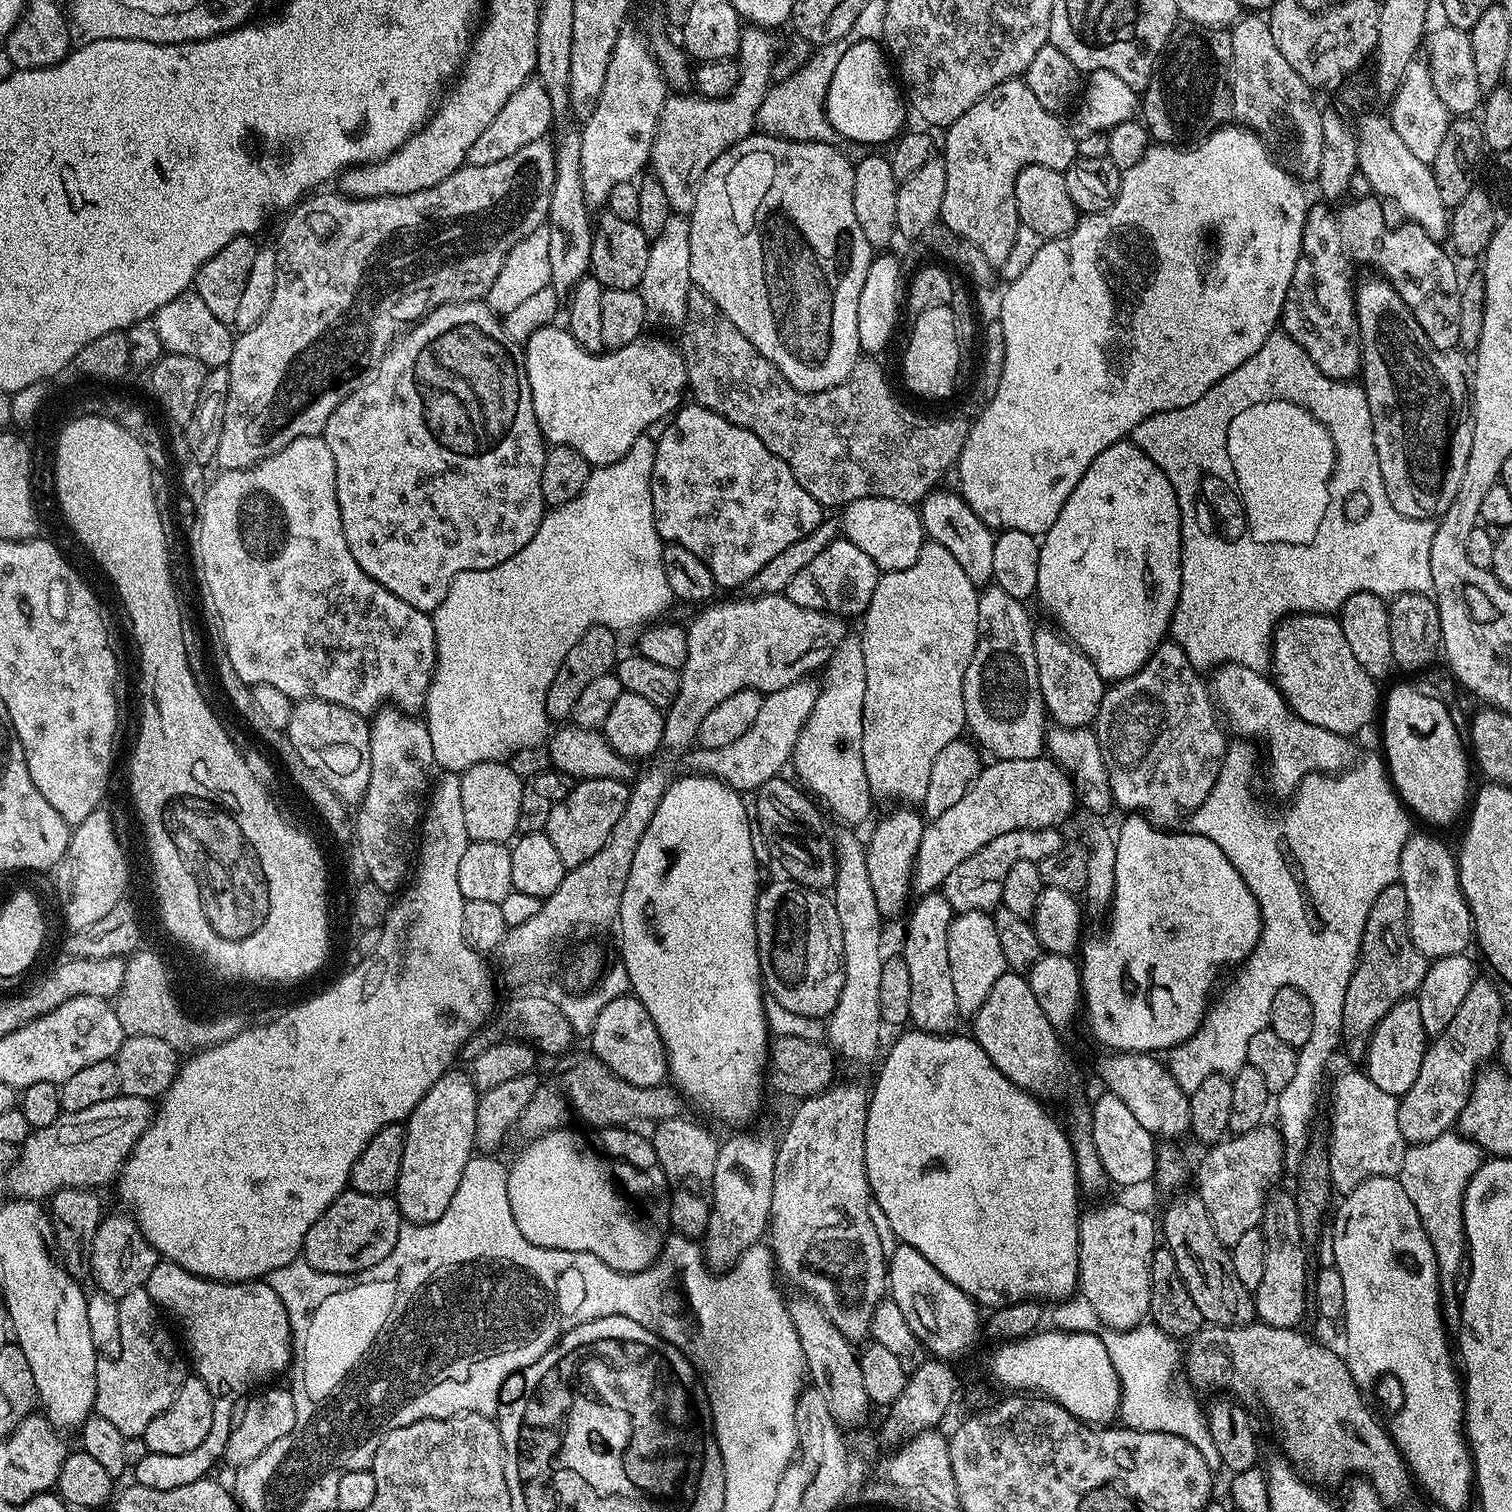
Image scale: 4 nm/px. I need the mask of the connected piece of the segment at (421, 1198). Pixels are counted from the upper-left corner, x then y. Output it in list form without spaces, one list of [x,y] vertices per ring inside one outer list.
[[[449,1070],[426,1090],[422,1102],[408,1115],[404,1129],[402,1170],[394,1189],[401,1217],[410,1224],[438,1222],[462,1182],[464,1167],[474,1154],[474,1118],[478,1089],[467,1071]]]

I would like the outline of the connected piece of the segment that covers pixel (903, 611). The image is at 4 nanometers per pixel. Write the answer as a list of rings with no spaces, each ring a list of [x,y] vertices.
[[[925,543],[912,566],[897,572],[885,571],[874,586],[874,594],[870,598],[870,606],[863,613],[864,629],[858,632],[862,642],[862,658],[866,658],[866,698],[862,710],[862,766],[866,766],[866,782],[873,797],[880,800],[896,800],[892,802],[923,802],[926,798],[926,786],[930,783],[930,766],[934,766],[934,758],[938,758],[938,750],[952,740],[961,739],[966,732],[966,706],[964,705],[964,675],[966,666],[970,666],[970,658],[974,658],[974,646],[978,639],[978,588],[966,578],[966,570],[958,566],[954,554],[941,544]]]

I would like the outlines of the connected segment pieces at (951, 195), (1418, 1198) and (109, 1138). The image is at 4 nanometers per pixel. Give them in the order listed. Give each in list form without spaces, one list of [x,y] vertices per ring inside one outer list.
[[[1017,78],[1014,80],[1007,80],[998,86],[994,86],[994,90],[990,90],[978,102],[974,102],[974,106],[970,106],[970,110],[966,110],[966,114],[962,114],[962,118],[958,118],[952,124],[949,124],[944,136],[944,153],[942,159],[946,166],[946,194],[942,194],[942,210],[940,211],[940,220],[943,227],[947,231],[952,232],[955,236],[961,236],[964,240],[970,241],[974,246],[978,246],[978,250],[982,250],[982,254],[986,254],[986,262],[990,262],[993,266],[999,266],[1006,262],[1010,250],[1014,247],[1014,234],[1018,234],[1018,230],[1022,227],[1020,219],[1018,218],[1018,210],[1014,202],[1014,182],[1018,178],[1018,174],[1026,166],[1031,164],[1041,164],[1042,166],[1050,166],[1054,170],[1067,173],[1072,165],[1078,159],[1078,140],[1066,125],[1060,121],[1061,117],[1055,112],[1042,108],[1041,103],[1038,102],[1034,96],[1030,86],[1028,86],[1023,79]]]
[[[1452,1130],[1428,1143],[1409,1145],[1404,1152],[1402,1170],[1397,1179],[1418,1211],[1419,1221],[1434,1246],[1440,1290],[1444,1294],[1456,1285],[1459,1287],[1462,1282],[1467,1255],[1464,1230],[1465,1188],[1483,1161],[1484,1152],[1480,1145]]]
[[[123,1094],[110,1098],[106,1102],[98,1102],[98,1106],[90,1106],[90,1110],[64,1112],[50,1126],[35,1129],[26,1138],[22,1151],[11,1170],[6,1175],[8,1196],[23,1198],[37,1202],[51,1197],[53,1192],[62,1188],[90,1188],[100,1190],[103,1184],[115,1181],[132,1153],[138,1138],[148,1129],[148,1122],[154,1115],[154,1104],[151,1100],[143,1100],[137,1096]]]

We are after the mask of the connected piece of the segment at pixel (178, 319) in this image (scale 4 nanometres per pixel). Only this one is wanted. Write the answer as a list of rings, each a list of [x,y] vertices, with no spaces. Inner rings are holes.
[[[195,290],[183,292],[178,298],[166,302],[166,306],[156,311],[154,319],[165,353],[187,354],[189,358],[198,358],[198,362],[209,369],[222,368],[230,362],[233,329],[214,318],[214,313],[208,309],[206,302],[202,302],[202,298],[198,298]]]

